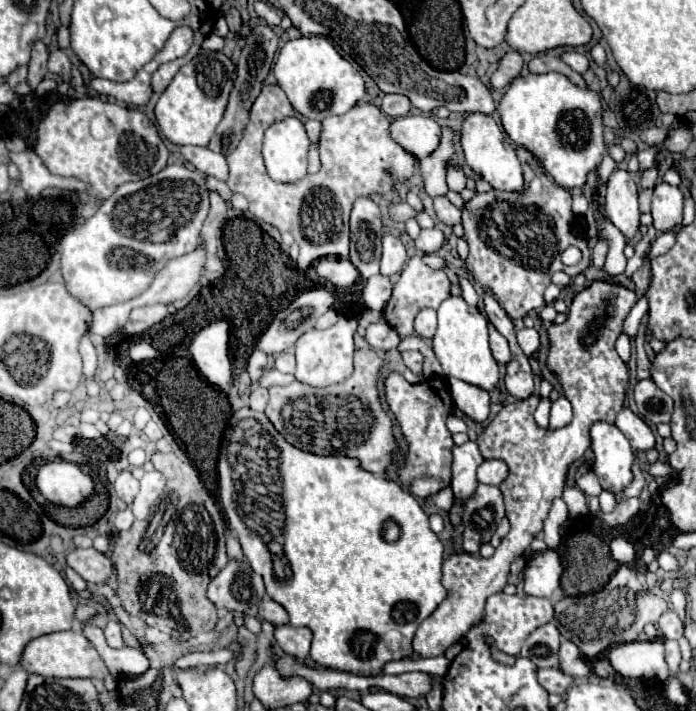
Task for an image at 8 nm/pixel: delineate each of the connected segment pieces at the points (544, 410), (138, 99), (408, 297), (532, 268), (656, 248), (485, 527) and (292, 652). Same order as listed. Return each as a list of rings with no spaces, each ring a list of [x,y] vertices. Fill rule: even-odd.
[[[541,400],[539,402],[539,406],[537,406],[537,410],[535,410],[535,422],[537,422],[537,426],[539,428],[547,428],[547,424],[549,424],[549,408],[551,408],[551,402],[549,400]]]
[[[151,60],[149,64],[145,64],[137,76],[131,82],[111,82],[111,80],[103,80],[103,78],[93,78],[89,82],[89,86],[105,96],[113,96],[119,102],[125,104],[133,104],[133,106],[143,106],[149,102],[151,98],[151,76],[159,66]]]
[[[413,256],[393,286],[393,296],[385,308],[385,318],[400,337],[410,336],[414,333],[414,320],[417,312],[423,310],[425,306],[437,310],[439,304],[449,298],[449,294],[451,294],[451,282],[447,274],[443,270],[429,268],[421,260],[421,256]]]
[[[517,148],[515,152],[521,164],[527,164],[535,172],[535,178],[527,184],[521,196],[497,198],[497,212],[489,212],[489,198],[471,198],[463,208],[463,238],[469,244],[469,256],[465,260],[467,270],[481,286],[493,292],[495,300],[513,320],[543,306],[543,292],[551,284],[555,272],[567,272],[575,278],[591,264],[587,240],[575,228],[571,194],[543,172],[531,152],[525,148]],[[567,246],[577,246],[583,252],[579,264],[561,264],[561,252]]]
[[[671,230],[671,232],[665,232],[665,234],[661,234],[659,238],[655,238],[653,244],[651,244],[651,250],[649,250],[649,256],[647,256],[647,258],[665,254],[665,252],[675,244],[675,234],[677,234],[677,232]]]
[[[479,484],[475,496],[463,508],[463,548],[469,554],[477,554],[481,544],[489,542],[497,530],[497,524],[505,516],[503,496],[497,486]]]
[[[291,624],[277,626],[275,628],[275,642],[281,646],[281,650],[297,660],[305,660],[311,646],[311,630],[309,628],[295,628]]]

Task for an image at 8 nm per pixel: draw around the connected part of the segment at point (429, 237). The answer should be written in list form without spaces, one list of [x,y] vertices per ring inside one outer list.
[[[437,228],[431,230],[421,230],[421,234],[415,238],[415,248],[423,254],[433,254],[443,246],[443,234]]]

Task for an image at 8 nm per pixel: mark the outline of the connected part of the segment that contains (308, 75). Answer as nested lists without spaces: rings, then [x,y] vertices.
[[[323,36],[289,40],[275,60],[273,74],[295,112],[311,120],[345,114],[365,96],[365,84],[361,74],[345,58],[341,58],[333,44]]]

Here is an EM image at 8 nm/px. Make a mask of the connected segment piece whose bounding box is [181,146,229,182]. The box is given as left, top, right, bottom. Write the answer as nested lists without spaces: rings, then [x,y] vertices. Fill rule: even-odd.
[[[181,146],[181,154],[185,160],[189,160],[199,172],[207,176],[215,176],[217,180],[227,180],[229,170],[223,154],[215,154],[209,148],[199,148],[199,146]]]

